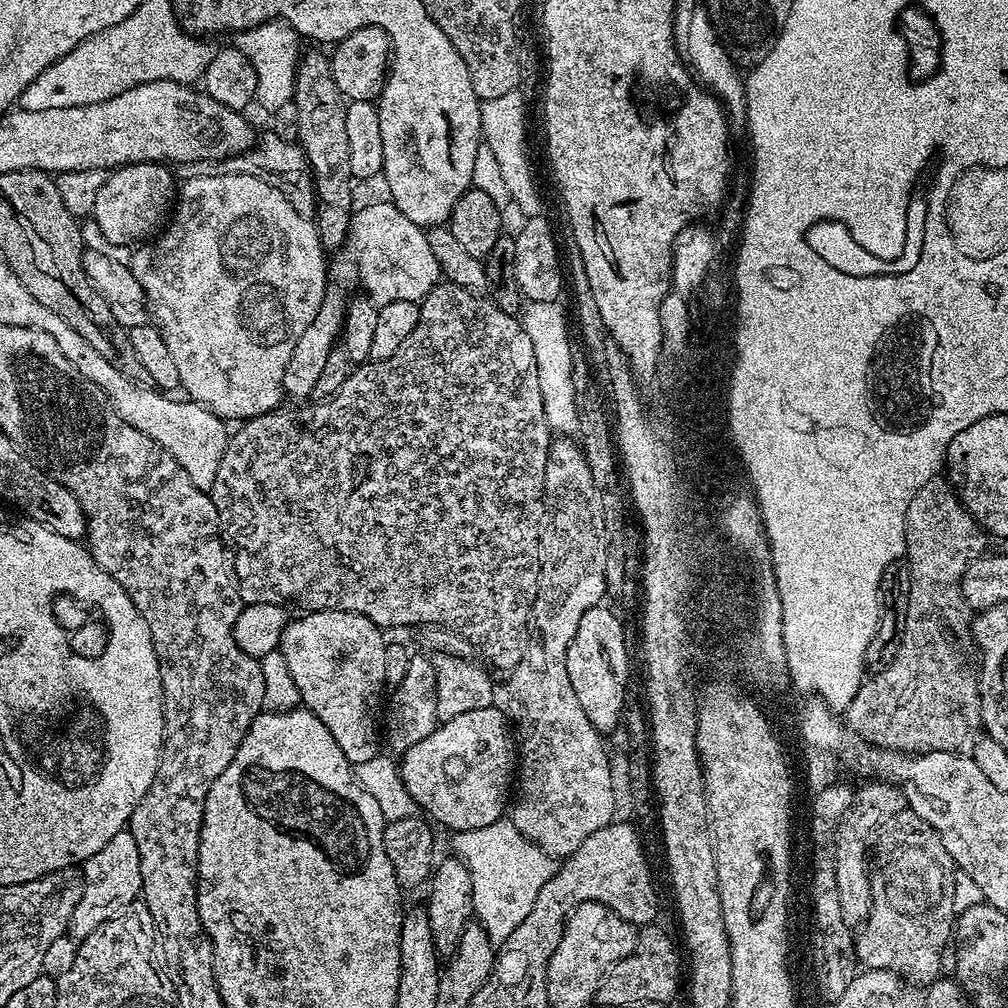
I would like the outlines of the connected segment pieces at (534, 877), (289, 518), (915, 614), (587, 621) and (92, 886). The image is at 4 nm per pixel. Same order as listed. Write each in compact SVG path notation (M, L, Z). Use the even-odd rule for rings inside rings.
M511 819L495 820L490 826L478 830L457 832L456 848L459 859L465 861L472 883L472 910L475 919L484 928L493 946L499 946L514 934L519 924L530 914L538 892L557 872L558 864L553 857L525 840L524 835L513 826Z
M441 282L441 283L439 283L439 284L437 284L437 285L436 285L436 287L435 287L435 288L433 288L433 289L432 289L432 292L431 292L431 294L429 294L429 295L428 295L428 296L425 296L425 297L424 297L424 299L423 299L423 301L422 301L422 303L421 303L421 304L420 304L420 317L419 317L419 318L418 318L418 326L414 326L414 330L413 330L413 331L412 331L412 333L410 333L410 335L408 335L408 337L407 337L407 338L406 338L406 342L402 342L402 346L398 346L398 350L394 350L394 354L390 354L390 358L386 358L386 359L385 359L385 360L378 360L378 361L375 361L375 362L365 362L365 363L363 363L363 364L361 364L361 365L359 365L359 366L356 366L356 367L353 367L353 368L352 368L352 369L351 369L351 371L349 371L349 374L348 374L348 377L347 377L347 378L346 378L346 382L342 382L342 390L338 390L338 394L337 394L337 395L336 395L336 396L334 396L334 397L332 397L332 399L330 399L330 400L321 400L321 401L319 401L319 402L308 402L308 403L305 403L305 404L308 404L308 405L306 405L306 406L305 406L305 408L292 408L292 409L290 409L290 410L289 410L289 412L284 412L284 411L285 411L285 410L277 410L277 411L274 411L274 412L267 412L267 413L266 413L266 414L262 414L262 415L261 415L261 416L255 416L255 417L254 417L254 419L253 419L253 420L245 420L245 421L243 421L243 423L241 423L241 424L240 424L240 425L239 425L239 427L237 427L237 428L240 428L240 429L238 429L238 430L237 430L237 432L235 432L235 431L233 431L233 432L232 432L232 433L231 433L231 436L230 436L230 439L229 439L229 441L228 441L228 445L227 445L227 446L226 446L226 450L225 450L225 451L224 451L224 453L223 453L223 454L222 454L222 462L221 462L221 463L220 463L220 465L219 465L219 466L218 466L218 474L217 474L217 475L216 475L216 477L215 477L215 478L214 478L214 486L213 486L213 487L212 487L212 488L211 488L211 489L210 489L210 495L211 495L211 497L212 497L212 501L213 501L213 502L214 502L214 506L215 506L215 507L216 507L216 509L217 509L217 510L218 510L218 518L219 518L219 519L220 519L220 532L221 532L221 533L222 533L222 536L223 536L223 539L224 539L224 540L225 540L225 541L227 541L227 543L228 543L228 544L229 544L229 545L231 545L231 547L232 547L232 548L233 548L233 549L234 549L234 567L235 567L235 570L236 570L236 578L237 578L237 580L239 580L239 581L240 581L240 598L241 598L241 601L243 601L243 603L244 603L244 604L245 604L245 605L247 605L247 604L252 604L252 603L266 603L266 604L283 604L283 605L287 605L287 604L288 604L288 603L289 603L289 601L288 601L288 600L293 600L293 602L294 602L294 603L296 603L296 604L301 604L301 606L302 606L302 607L301 607L301 609L304 609L304 610L307 610L307 611L309 611L309 612L353 612L353 613L354 613L354 614L362 614L362 615L363 615L363 616L368 616L368 617L369 617L369 618L370 618L370 622L374 622L374 623L375 623L375 624L376 624L376 625L377 625L377 626L378 626L378 627L380 627L380 629L382 629L382 630L389 630L389 629L388 629L388 628L404 628L404 627L406 627L406 626L407 626L407 624L432 624L432 625L428 625L428 626L435 626L435 627L436 627L436 628L437 628L437 629L440 629L440 630L447 630L447 631L449 631L449 632L451 632L451 633L453 633L453 634L455 634L455 635L456 635L456 636L457 636L457 637L459 637L459 639L461 639L461 640L463 640L463 641L465 641L465 642L467 642L467 643L468 643L468 644L469 644L469 645L471 645L471 647L472 647L472 644L473 644L473 646L474 646L474 647L476 647L476 648L477 648L477 650L478 650L478 651L480 651L480 652L484 652L484 656L485 656L485 658L486 658L486 659L488 659L488 660L489 660L489 662L490 662L490 663L492 663L492 664L493 664L493 666L494 666L494 667L496 667L496 668L504 668L504 669L503 669L503 670L511 670L511 669L514 669L514 668L516 668L516 667L517 667L517 666L518 666L518 662L522 662L522 658L523 658L523 657L524 657L524 650L525 650L525 648L527 648L527 646L528 646L528 625L529 625L529 623L530 623L530 617L531 617L531 615L532 615L532 604L533 604L533 603L534 603L534 602L535 602L535 600L536 600L536 598L537 598L537 595L538 595L538 593L539 593L539 591L540 591L540 562L541 562L541 559L542 559L542 540L541 540L541 544L540 544L540 531L542 531L542 530L543 530L543 528L544 528L544 531L545 531L545 528L546 528L546 505L545 505L545 503L544 503L544 479L545 479L545 478L546 478L546 466L547 466L547 465L548 465L548 449L549 449L549 448L551 448L551 447L552 447L552 441L553 441L553 437L552 437L552 436L551 436L551 435L550 435L550 429L549 429L549 426L548 426L548 419L547 419L547 418L546 418L546 414L545 414L545 413L544 413L544 403L543 403L543 402L542 402L542 393L541 393L541 387L540 387L540 386L539 386L539 382L538 382L538 363L536 363L536 361L535 361L535 358L534 358L534 347L532 347L532 345L531 345L531 344L530 344L530 335L529 335L529 334L526 334L526 330L525 330L525 329L524 329L524 328L523 328L523 326L522 326L522 324L521 324L521 321L520 321L520 320L519 320L519 319L517 319L517 317L514 317L514 316L511 316L511 315L510 315L510 314L506 314L506 313L505 313L505 312L503 312L503 310L501 310L501 309L500 309L500 308L499 308L499 307L498 307L498 306L497 306L497 305L496 305L496 304L493 304L493 303L492 303L492 301L491 301L491 299L488 299L488 298L485 298L485 297L484 297L484 300L483 300L483 298L482 298L482 297L480 297L480 294L477 294L477 293L476 293L476 292L475 292L475 291L472 291L472 290L470 290L470 289L468 289L468 288L463 288L463 286L462 286L462 285L456 285L456 284L451 284L451 283L449 283L449 282Z
M947 479L926 482L910 498L904 527L910 570L906 626L892 661L861 683L846 710L847 731L861 736L865 745L905 754L968 754L982 735L978 653L960 583L966 566L985 555L984 540L984 529L966 511Z
M604 607L591 608L582 616L582 622L578 622L576 636L572 640L572 645L568 647L566 656L574 694L577 695L582 710L586 710L586 718L590 718L596 731L601 734L615 730L616 723L624 712L624 691L628 688L628 640L624 637L624 624L610 609Z
M125 830L114 834L114 838L110 838L110 842L102 846L102 850L98 850L98 854L85 860L82 877L82 898L78 898L74 914L70 914L67 930L67 935L77 942L94 934L94 930L98 930L102 922L110 922L110 918L125 915L141 895L142 866L138 858L138 845L135 844L131 832Z

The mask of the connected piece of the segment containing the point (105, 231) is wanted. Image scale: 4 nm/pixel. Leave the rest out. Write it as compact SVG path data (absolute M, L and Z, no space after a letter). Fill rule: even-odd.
M160 162L121 164L119 168L108 172L102 190L98 190L98 198L91 214L91 219L96 220L96 228L104 235L105 242L114 244L108 246L139 245L169 219L174 204L172 180L174 181L173 169Z

